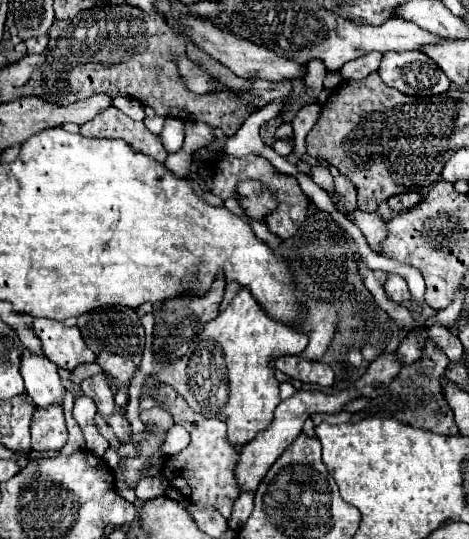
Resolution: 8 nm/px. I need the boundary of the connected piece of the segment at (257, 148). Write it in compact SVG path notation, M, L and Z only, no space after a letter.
M271 102L269 106L257 110L251 114L251 118L245 120L245 124L237 130L237 134L231 137L225 137L222 151L226 155L232 155L238 158L247 156L247 154L259 154L263 158L267 158L269 162L277 160L277 152L267 146L261 136L259 136L259 128L269 122L271 118L275 118L281 110L281 102Z

